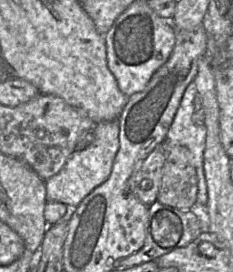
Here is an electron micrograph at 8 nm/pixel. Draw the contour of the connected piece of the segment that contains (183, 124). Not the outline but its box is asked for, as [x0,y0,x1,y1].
[165,83,207,207]

